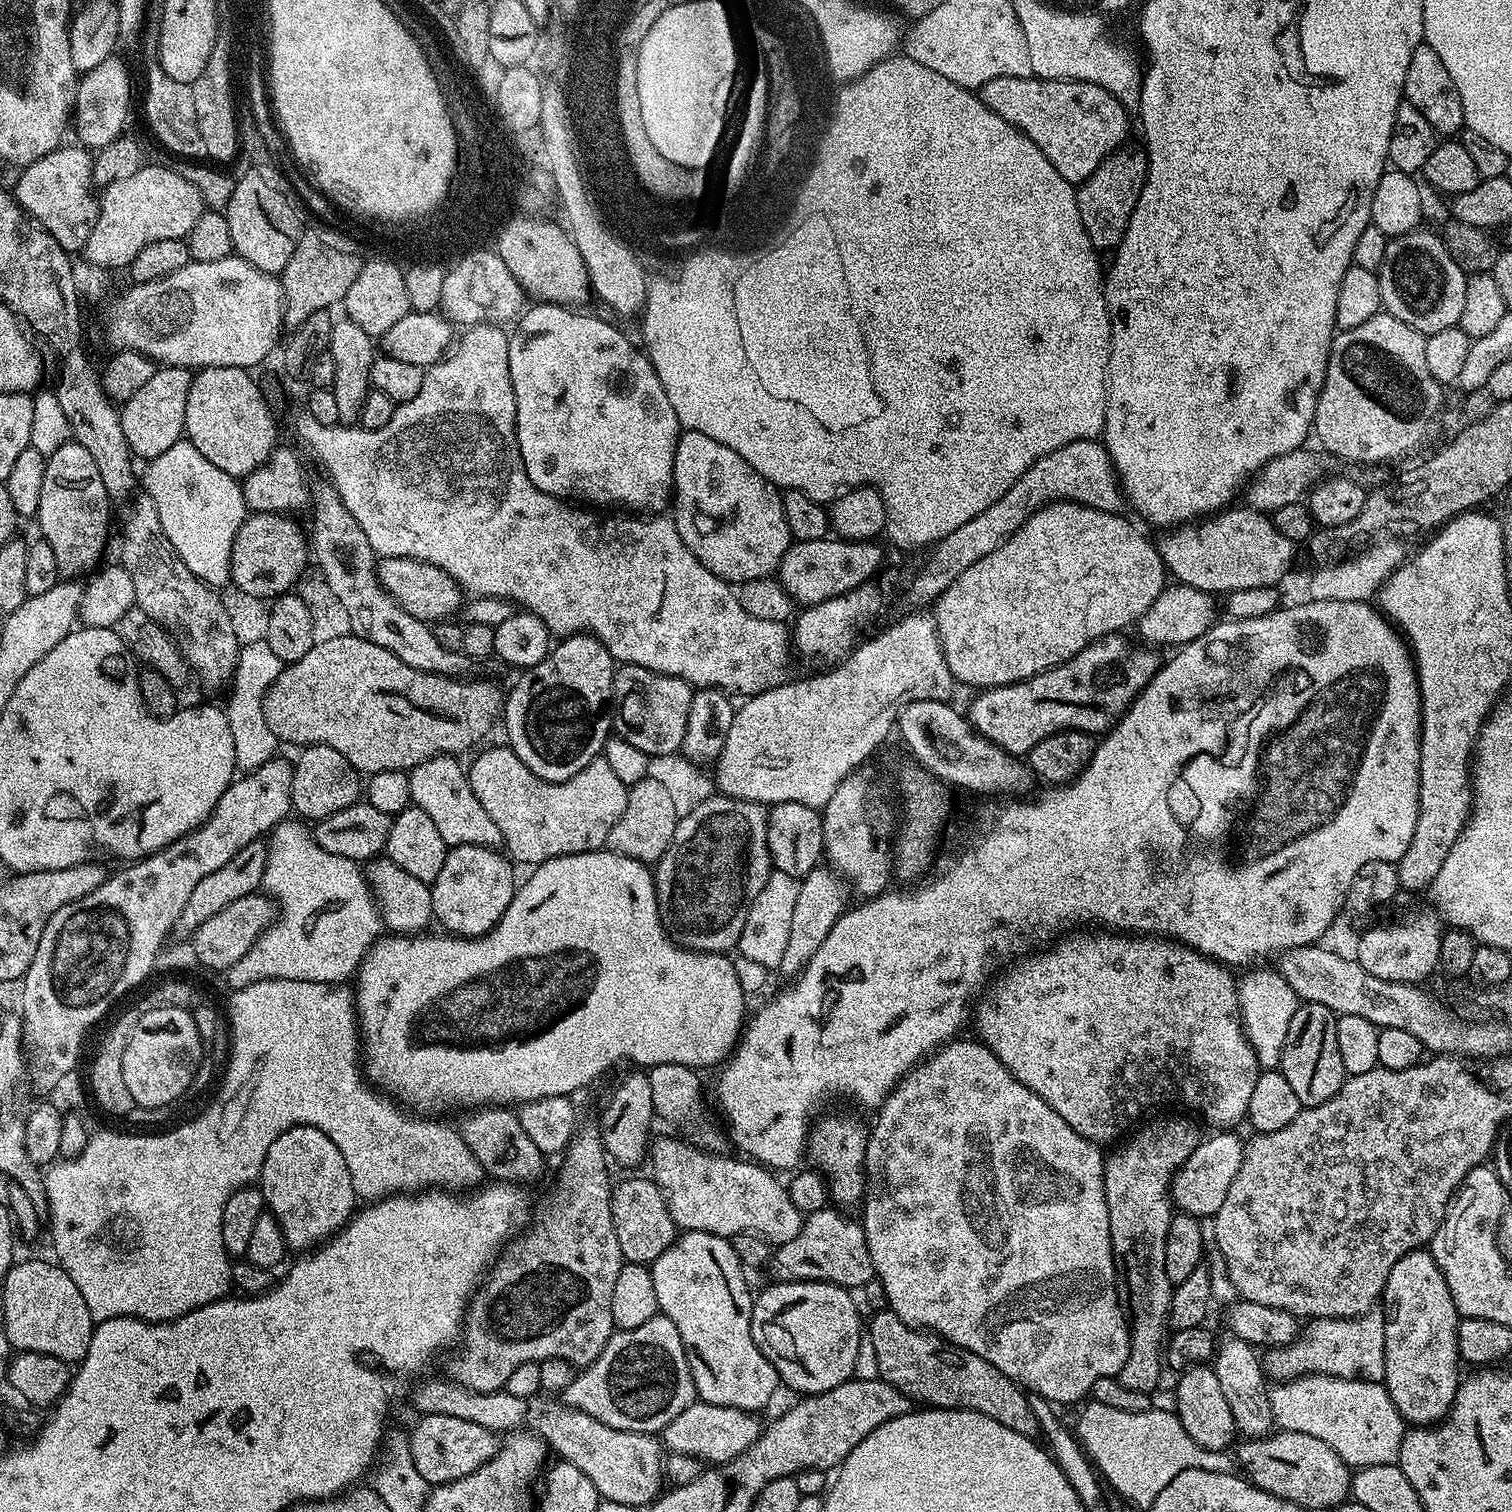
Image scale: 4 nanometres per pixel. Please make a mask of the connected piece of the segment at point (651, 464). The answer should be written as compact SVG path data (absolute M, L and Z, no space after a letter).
M536 302L536 303L533 303L533 305L534 305L534 306L533 306L533 308L532 308L532 309L530 309L530 310L529 310L529 308L528 308L528 309L527 309L527 311L525 311L525 312L524 312L524 313L523 313L523 315L521 315L521 316L520 316L520 317L519 317L519 319L517 319L517 320L516 320L516 321L515 321L515 324L514 324L514 327L516 327L516 329L514 329L514 330L513 330L513 329L511 329L511 332L510 332L510 335L509 335L509 337L508 337L508 361L509 361L509 362L510 362L510 382L511 382L511 383L512 383L512 385L513 385L513 386L514 386L514 402L515 402L515 403L516 403L516 437L517 437L517 438L518 438L518 450L519 450L519 451L520 451L520 453L521 453L521 454L522 454L522 462L523 462L523 463L524 463L524 465L525 465L525 466L526 466L526 474L527 474L527 475L528 475L528 477L529 477L529 478L530 478L530 482L534 482L534 486L538 486L538 490L542 490L542 491L543 491L543 492L545 492L545 493L546 493L546 494L550 494L550 495L551 495L551 496L555 496L555 497L557 497L557 498L559 498L559 499L560 499L560 500L561 500L561 501L564 501L564 502L584 502L584 501L580 501L580 500L589 500L589 502L590 502L590 503L592 503L592 504L589 504L589 505L592 505L592 506L600 506L600 505L596 505L596 504L613 504L613 506L614 506L614 507L616 507L616 508L624 508L624 509L620 509L620 510L627 510L627 511L628 511L628 512L629 512L629 513L632 513L632 514L660 514L660 513L663 513L663 512L664 512L664 511L665 511L665 510L664 510L664 509L663 509L663 508L664 508L664 507L666 507L666 506L667 506L667 504L668 504L668 507L669 507L669 504L670 504L670 501L671 501L671 500L672 500L672 499L673 499L673 496L674 496L674 489L673 489L673 486L672 486L672 467L673 467L673 466L674 466L674 454L675 454L675 453L676 453L676 441L677 441L677 439L678 439L678 437L679 437L679 435L680 435L680 433L681 433L681 431L682 431L682 429L681 429L681 426L680 426L680 423L679 423L679 422L678 422L678 418L677 418L677 417L676 417L676 415L675 415L675 414L674 414L674 406L670 406L670 398L666 398L666 390L662 390L662 382L658 382L658 374L657 374L657 373L656 373L656 371L655 371L655 370L654 370L654 366L653 366L653 365L652 365L652 364L651 364L651 363L650 363L650 362L649 362L649 361L648 361L648 357L647 357L647 355L645 355L645 353L644 353L644 352L643 352L643 351L641 351L641 349L640 349L640 348L639 348L639 347L637 347L637 345L636 345L636 348L637 348L637 349L636 349L636 348L635 348L635 346L634 346L634 345L632 345L632 344L631 344L631 342L630 342L630 341L628 341L628 340L627 340L627 338L626 338L626 337L624 337L624 336L623 336L623 334L622 334L622 333L620 333L620 332L619 332L619 330L618 330L618 329L616 329L616 328L615 328L615 326L614 326L614 325L612 325L612 324L611 324L611 322L610 322L610 321L608 321L608 320L599 320L599 318L598 318L598 317L596 317L596 316L583 316L583 314L582 314L582 313L580 313L580 312L583 312L583 311L580 311L580 310L573 310L573 309L572 309L572 308L571 308L571 307L568 307L568 306L565 306L565 305L563 305L563 304L546 304L546 303L543 303L543 302Z

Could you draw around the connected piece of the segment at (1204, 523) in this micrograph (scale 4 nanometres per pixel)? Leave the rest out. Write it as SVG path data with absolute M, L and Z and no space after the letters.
M1247 506L1229 507L1199 522L1189 522L1165 531L1161 540L1155 541L1160 552L1167 575L1173 581L1194 586L1194 590L1227 594L1234 590L1250 590L1250 586L1266 586L1271 588L1279 585L1279 580L1292 568L1296 560L1297 541L1286 538L1286 534L1278 534L1271 519L1263 512L1256 512Z

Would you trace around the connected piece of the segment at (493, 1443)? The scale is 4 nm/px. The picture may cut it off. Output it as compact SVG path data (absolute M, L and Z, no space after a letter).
M450 1414L421 1415L419 1419L408 1436L406 1456L414 1462L414 1469L422 1474L428 1485L449 1484L466 1474L474 1474L478 1466L494 1458L498 1447L497 1433L462 1418L450 1418Z

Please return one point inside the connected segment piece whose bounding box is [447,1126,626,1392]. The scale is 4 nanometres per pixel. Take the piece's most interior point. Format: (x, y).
(549, 1295)

